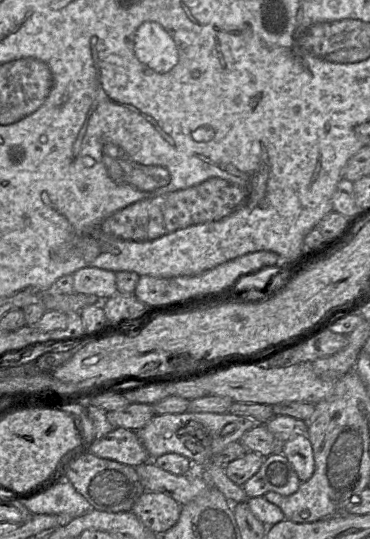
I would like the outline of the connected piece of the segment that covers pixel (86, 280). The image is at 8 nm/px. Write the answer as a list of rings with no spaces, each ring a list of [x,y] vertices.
[[[85,267],[73,273],[74,291],[95,295],[104,301],[117,294],[116,273],[96,267]]]

